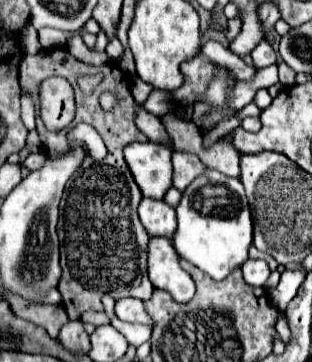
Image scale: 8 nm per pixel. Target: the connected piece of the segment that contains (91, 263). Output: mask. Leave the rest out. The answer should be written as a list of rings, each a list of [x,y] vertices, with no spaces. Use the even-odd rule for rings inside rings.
[[[67,47],[59,49],[47,49],[37,55],[25,55],[19,65],[19,83],[23,89],[27,89],[33,95],[33,101],[39,101],[39,87],[41,81],[47,77],[65,77],[73,89],[75,89],[75,99],[77,99],[77,117],[71,125],[67,125],[61,131],[49,131],[37,113],[37,131],[41,137],[41,143],[47,153],[55,155],[65,151],[69,145],[67,133],[77,125],[77,123],[89,123],[93,125],[99,135],[103,137],[107,145],[107,157],[103,161],[93,161],[91,157],[85,159],[81,169],[73,175],[69,189],[65,193],[65,205],[61,209],[57,233],[61,241],[61,281],[59,281],[59,291],[63,297],[63,307],[69,315],[71,321],[81,319],[85,311],[103,311],[101,297],[105,293],[111,293],[119,287],[131,287],[133,297],[137,299],[149,299],[153,293],[153,285],[147,277],[147,241],[149,235],[145,227],[141,225],[137,217],[137,205],[141,201],[141,191],[137,183],[133,181],[133,175],[123,159],[123,147],[131,141],[147,141],[147,137],[139,131],[135,125],[135,115],[139,103],[131,95],[129,87],[129,75],[123,73],[115,63],[107,63],[103,67],[93,67],[87,65],[79,59],[75,59]],[[93,73],[103,73],[105,79],[103,83],[91,93],[83,95],[77,87],[77,75],[93,75]],[[101,91],[113,91],[119,97],[119,105],[113,111],[103,111],[99,105],[99,95]]]

